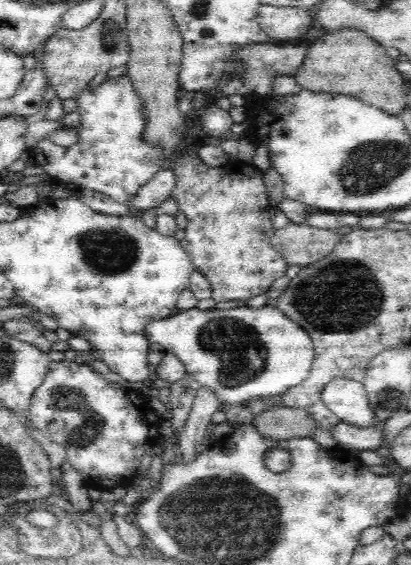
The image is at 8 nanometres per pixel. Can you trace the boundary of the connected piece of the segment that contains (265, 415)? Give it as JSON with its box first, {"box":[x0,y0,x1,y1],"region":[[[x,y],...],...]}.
{"box":[251,407,317,441],"region":[[[287,407],[255,413],[251,424],[261,436],[273,441],[307,437],[317,426],[307,410]]]}

